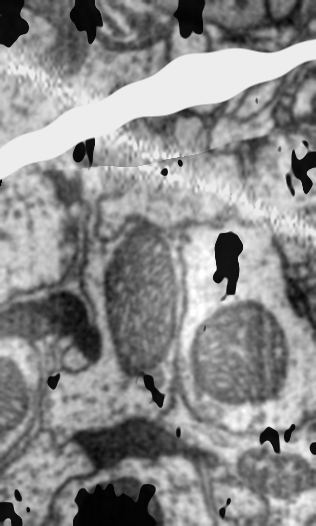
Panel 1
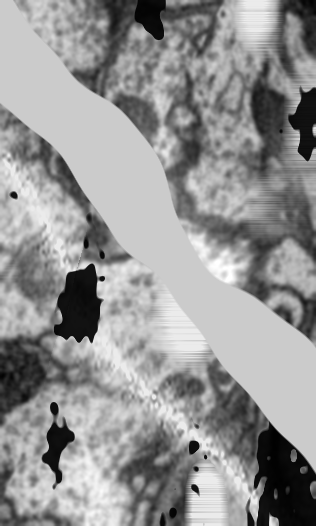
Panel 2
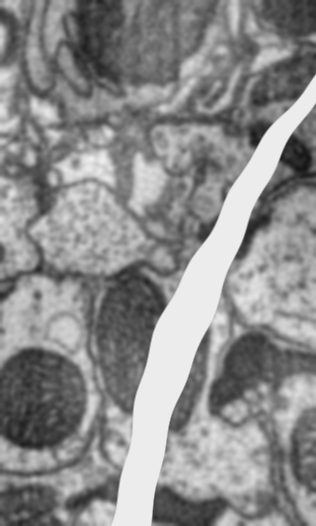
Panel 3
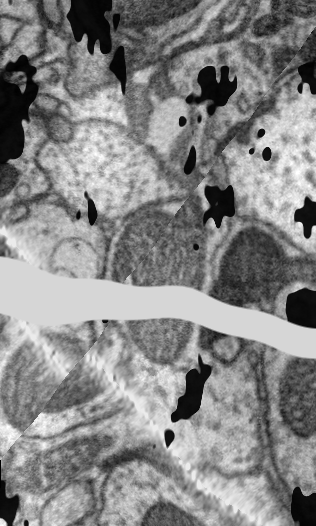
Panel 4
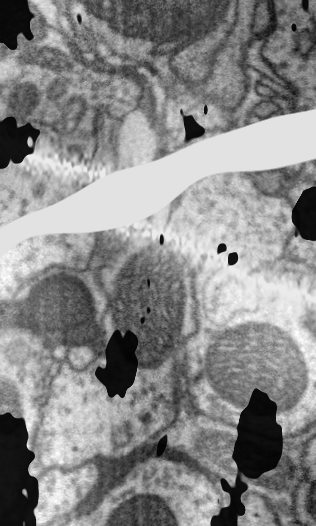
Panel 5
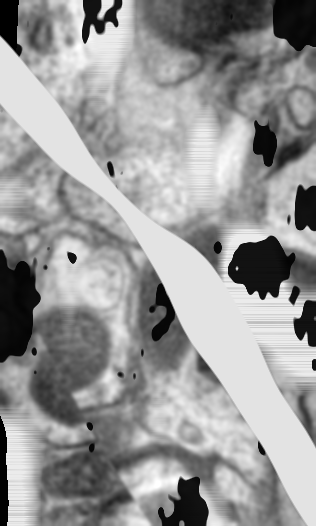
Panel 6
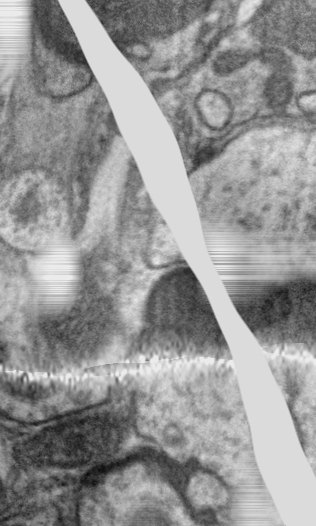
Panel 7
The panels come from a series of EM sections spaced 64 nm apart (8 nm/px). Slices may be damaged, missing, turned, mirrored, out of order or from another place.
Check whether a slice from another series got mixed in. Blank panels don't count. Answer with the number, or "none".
2

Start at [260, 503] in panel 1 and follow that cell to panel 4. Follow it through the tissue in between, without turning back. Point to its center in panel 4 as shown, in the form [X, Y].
[67, 508]

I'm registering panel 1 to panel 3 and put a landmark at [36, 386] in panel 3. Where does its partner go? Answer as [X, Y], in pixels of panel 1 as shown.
[243, 342]

